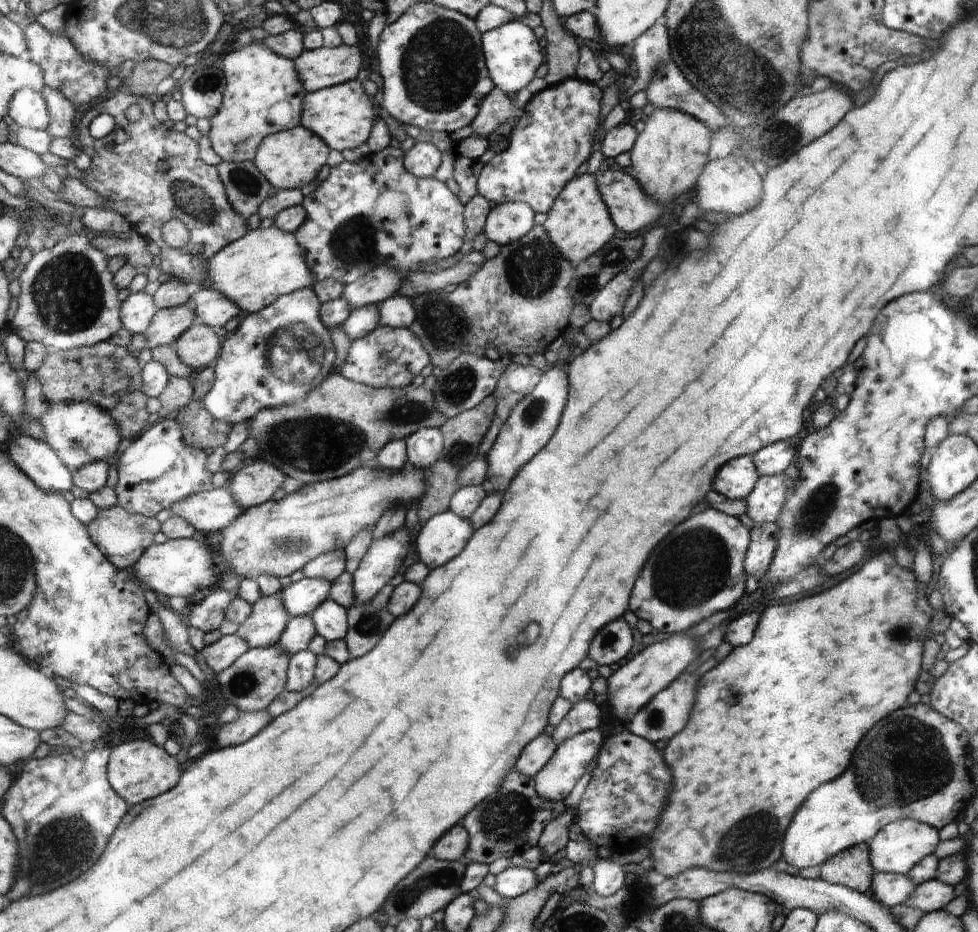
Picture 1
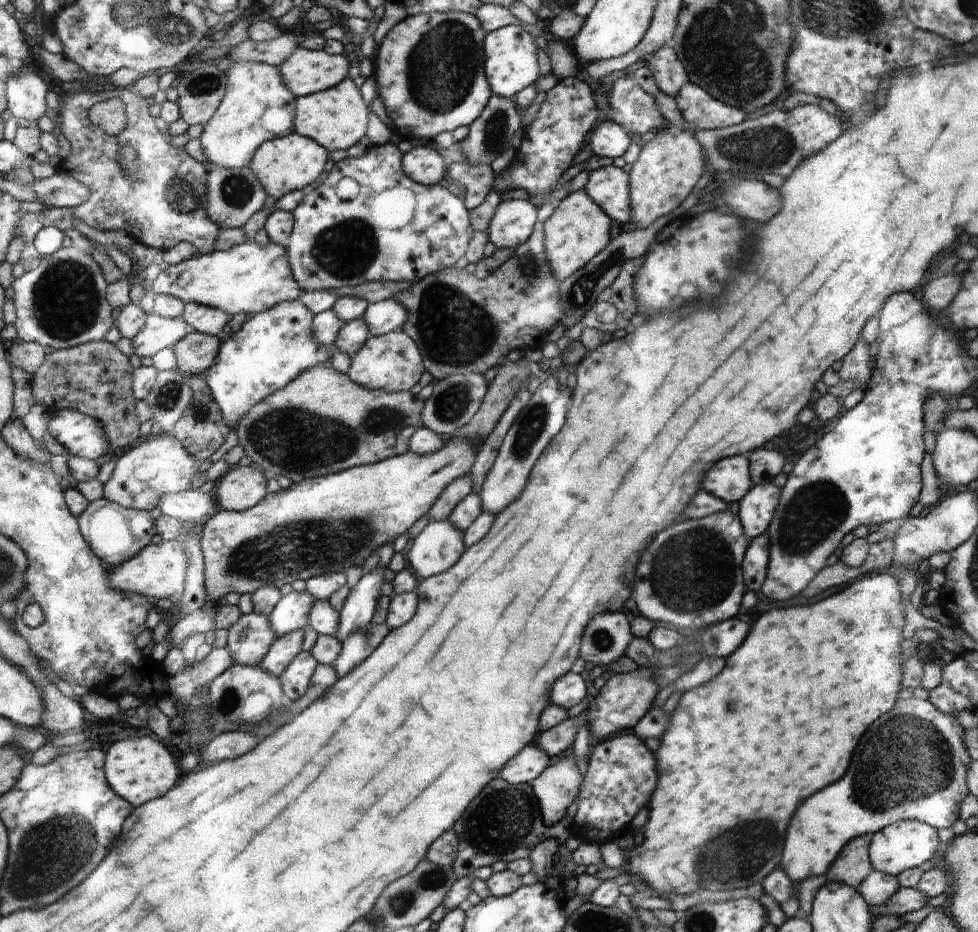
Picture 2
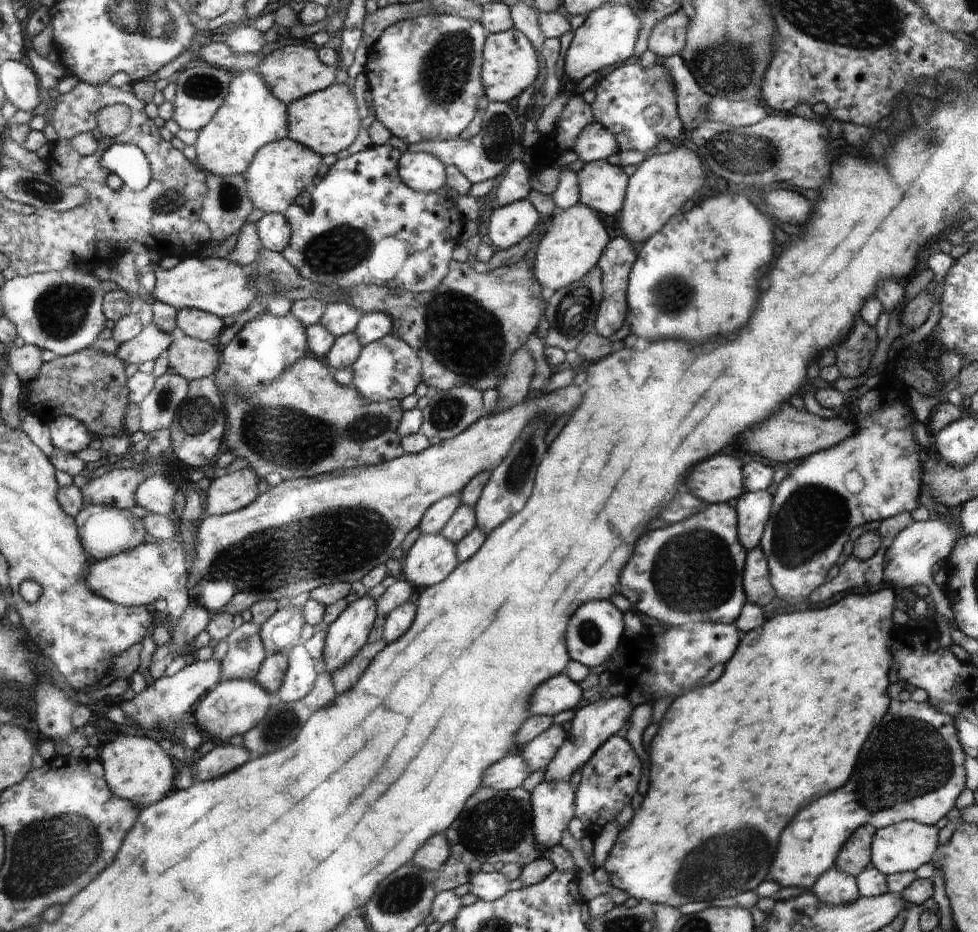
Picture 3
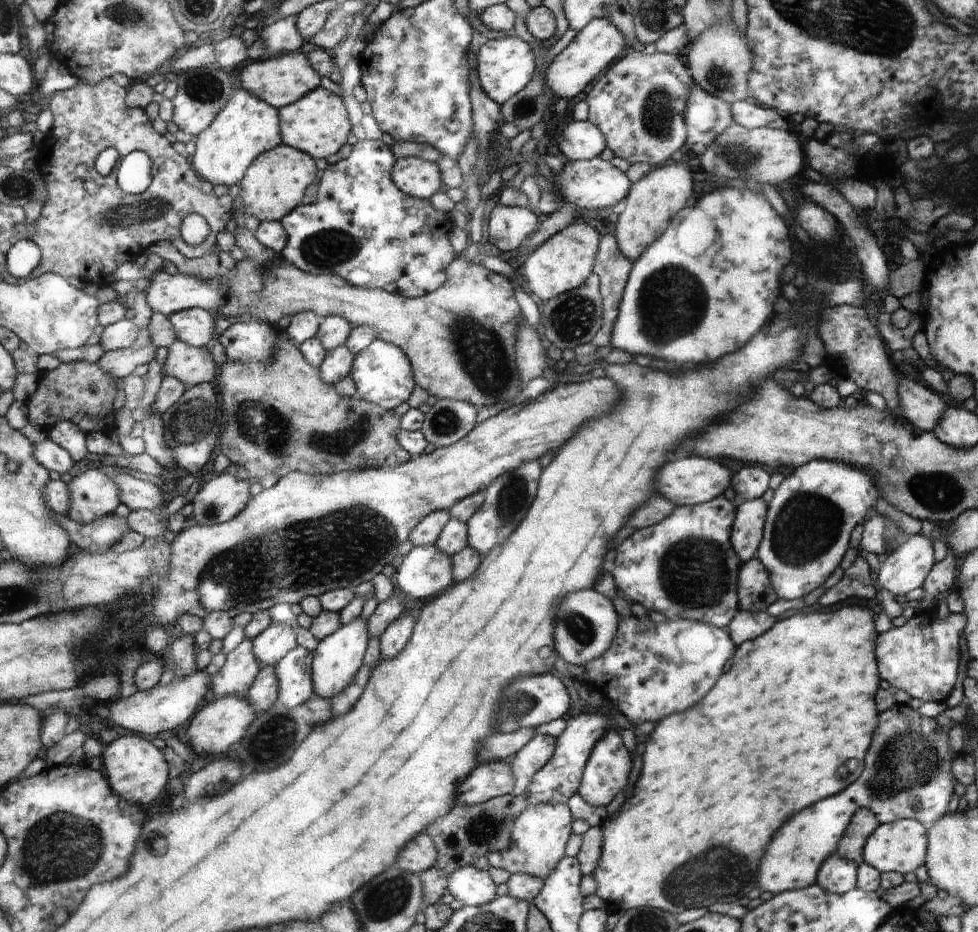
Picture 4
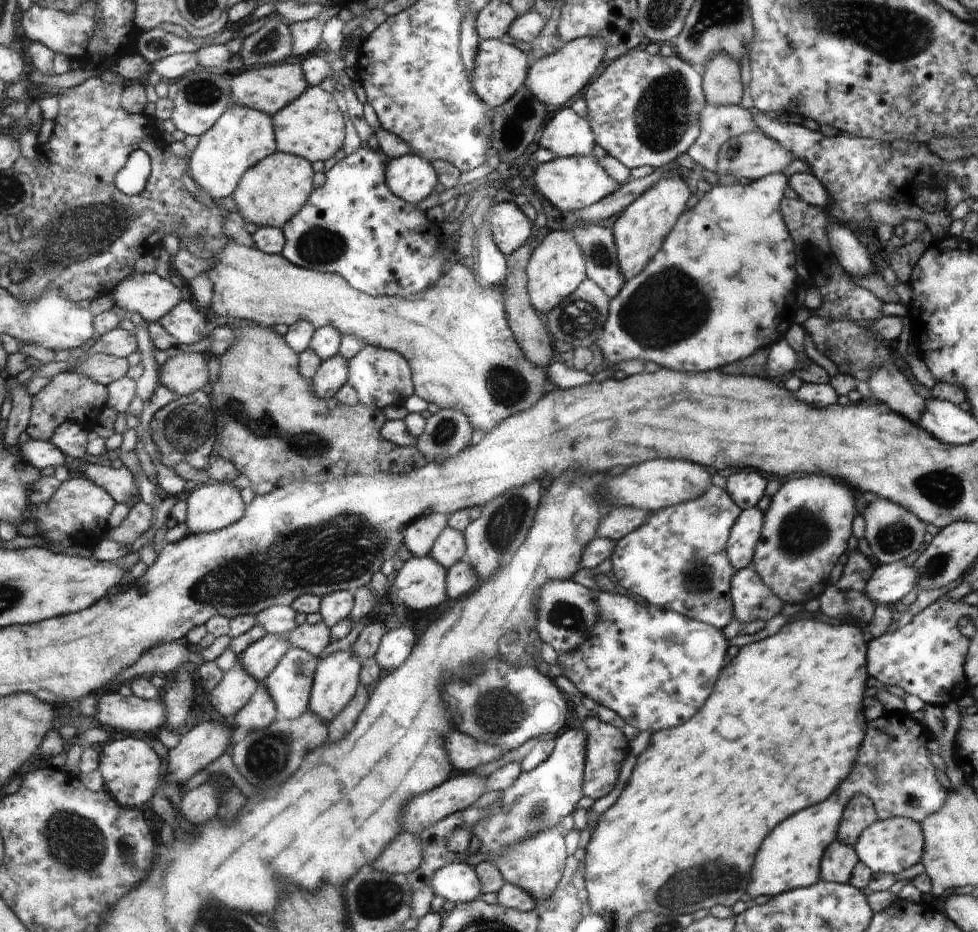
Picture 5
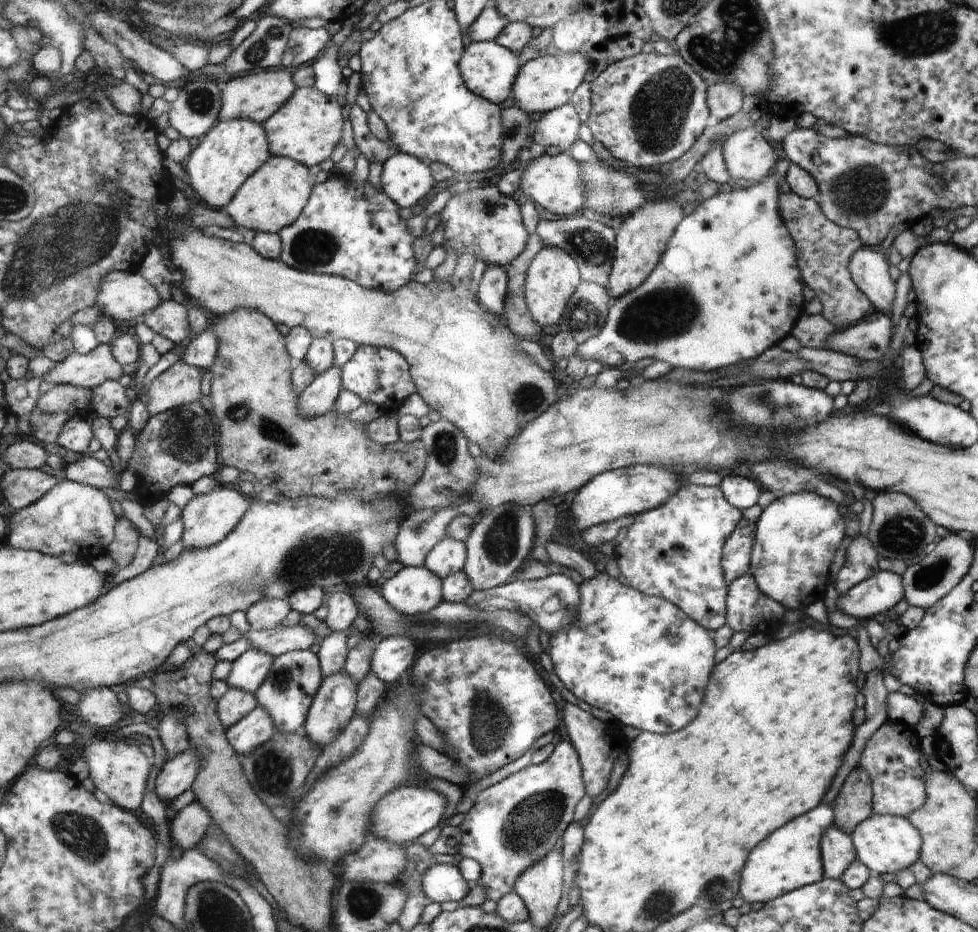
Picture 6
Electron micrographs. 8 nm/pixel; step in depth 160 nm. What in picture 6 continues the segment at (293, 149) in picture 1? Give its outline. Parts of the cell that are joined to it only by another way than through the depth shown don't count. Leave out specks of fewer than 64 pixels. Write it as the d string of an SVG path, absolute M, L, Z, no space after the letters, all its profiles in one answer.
M271 155L264 166L244 181L225 206L224 212L233 218L237 227L244 226L256 232L279 233L300 218L301 212L308 206L314 185L305 164L288 157Z

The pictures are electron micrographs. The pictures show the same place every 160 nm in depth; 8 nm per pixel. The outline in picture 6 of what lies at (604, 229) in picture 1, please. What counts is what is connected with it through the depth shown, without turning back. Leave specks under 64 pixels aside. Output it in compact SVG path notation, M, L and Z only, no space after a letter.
M543 246L532 259L525 276L525 301L533 321L540 328L556 326L581 280L580 269L574 258L561 248Z

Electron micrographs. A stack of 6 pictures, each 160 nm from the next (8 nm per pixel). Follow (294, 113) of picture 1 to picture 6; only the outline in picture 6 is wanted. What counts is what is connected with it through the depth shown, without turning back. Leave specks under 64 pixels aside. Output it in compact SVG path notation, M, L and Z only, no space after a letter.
M236 119L218 120L204 135L204 139L190 153L184 169L190 178L196 201L215 210L224 210L244 181L270 159L269 137L256 121Z

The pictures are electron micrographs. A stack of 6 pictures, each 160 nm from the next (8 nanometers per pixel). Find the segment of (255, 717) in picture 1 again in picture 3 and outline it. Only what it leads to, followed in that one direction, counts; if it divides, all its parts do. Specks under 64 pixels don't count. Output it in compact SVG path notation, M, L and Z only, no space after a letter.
M222 744L211 750L206 756L198 760L193 767L193 779L197 782L208 782L218 776L224 776L238 766L246 764L250 760L250 754L246 748Z

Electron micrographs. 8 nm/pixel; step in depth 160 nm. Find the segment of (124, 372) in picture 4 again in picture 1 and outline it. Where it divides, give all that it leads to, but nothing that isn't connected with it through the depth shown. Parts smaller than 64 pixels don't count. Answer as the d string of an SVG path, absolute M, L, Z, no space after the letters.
M188 303L171 309L158 309L152 324L145 332L147 348L152 350L160 345L172 345L193 326L196 312Z

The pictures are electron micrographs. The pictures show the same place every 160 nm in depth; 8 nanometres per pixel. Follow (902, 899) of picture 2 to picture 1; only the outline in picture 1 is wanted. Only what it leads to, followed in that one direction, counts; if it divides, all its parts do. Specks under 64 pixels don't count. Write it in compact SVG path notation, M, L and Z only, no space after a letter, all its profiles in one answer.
M934 878L915 885L905 903L909 907L927 913L943 909L954 898L954 887Z

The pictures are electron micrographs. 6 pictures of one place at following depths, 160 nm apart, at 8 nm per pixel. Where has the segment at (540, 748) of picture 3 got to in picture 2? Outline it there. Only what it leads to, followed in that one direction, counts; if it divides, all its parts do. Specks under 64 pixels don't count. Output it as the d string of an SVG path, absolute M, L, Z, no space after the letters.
M585 715L576 718L567 718L550 728L550 730L540 732L535 743L551 758L558 756L568 746L574 743L580 726L585 724Z

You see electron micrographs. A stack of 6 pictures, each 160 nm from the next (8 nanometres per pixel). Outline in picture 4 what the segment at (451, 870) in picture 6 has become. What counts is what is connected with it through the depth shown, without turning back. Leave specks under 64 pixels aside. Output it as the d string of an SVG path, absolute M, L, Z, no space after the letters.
M466 865L458 867L450 878L449 889L456 899L462 900L465 905L480 906L497 898L496 887L488 871L483 871Z

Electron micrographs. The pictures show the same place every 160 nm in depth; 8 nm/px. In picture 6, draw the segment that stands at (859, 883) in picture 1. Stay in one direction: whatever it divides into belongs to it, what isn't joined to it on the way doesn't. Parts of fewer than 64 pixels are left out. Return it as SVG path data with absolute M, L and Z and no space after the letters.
M854 768L844 780L836 795L834 808L835 825L851 834L873 812L873 787L869 773Z

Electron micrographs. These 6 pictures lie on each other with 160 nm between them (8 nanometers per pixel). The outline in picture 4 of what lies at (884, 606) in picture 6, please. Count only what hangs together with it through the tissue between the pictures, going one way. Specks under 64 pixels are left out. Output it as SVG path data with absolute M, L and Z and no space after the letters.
M921 535L908 536L901 547L882 557L879 573L875 575L879 588L900 596L924 584L935 561L932 539Z

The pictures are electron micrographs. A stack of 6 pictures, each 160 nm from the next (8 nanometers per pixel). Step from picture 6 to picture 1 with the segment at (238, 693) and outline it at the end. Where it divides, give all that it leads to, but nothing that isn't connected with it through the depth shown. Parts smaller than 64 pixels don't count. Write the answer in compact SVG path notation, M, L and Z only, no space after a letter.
M282 592L265 597L251 605L251 616L237 630L250 649L273 647L280 640L289 622L289 612L282 602Z

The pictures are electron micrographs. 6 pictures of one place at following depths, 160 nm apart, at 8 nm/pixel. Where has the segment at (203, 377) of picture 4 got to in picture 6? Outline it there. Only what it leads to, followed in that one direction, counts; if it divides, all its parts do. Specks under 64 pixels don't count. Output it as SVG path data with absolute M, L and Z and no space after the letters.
M182 360L159 374L146 389L150 417L200 402L200 376L198 368Z

